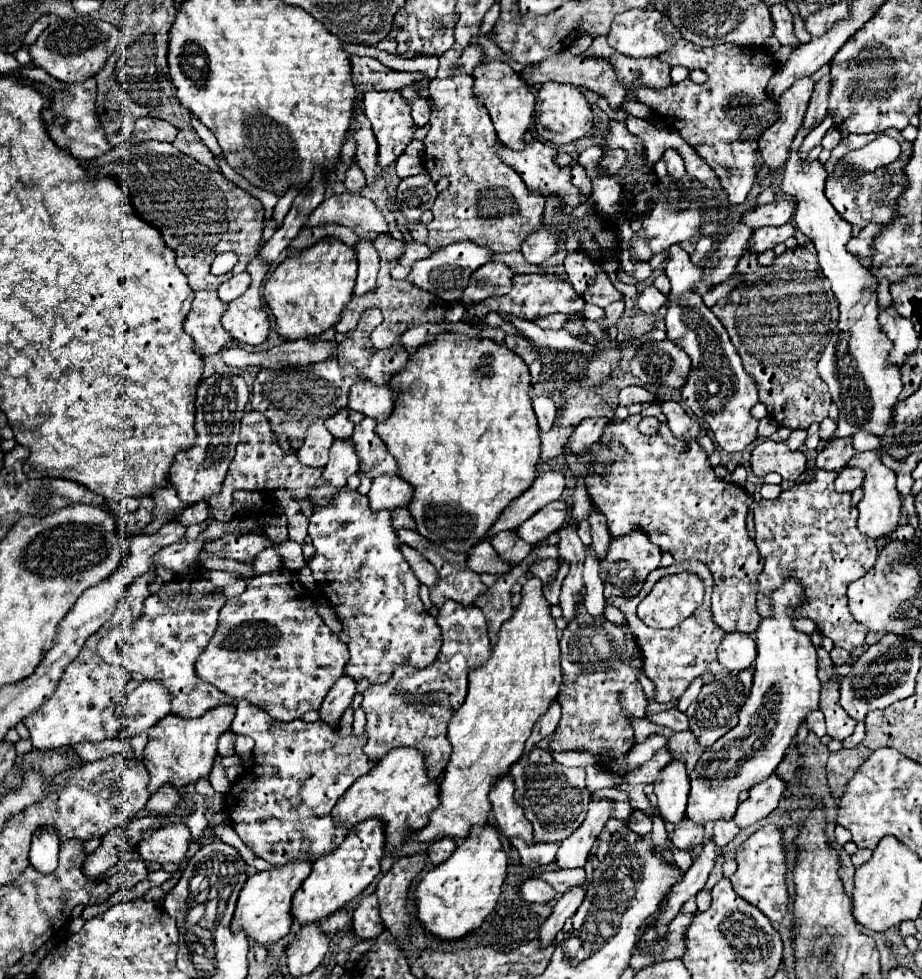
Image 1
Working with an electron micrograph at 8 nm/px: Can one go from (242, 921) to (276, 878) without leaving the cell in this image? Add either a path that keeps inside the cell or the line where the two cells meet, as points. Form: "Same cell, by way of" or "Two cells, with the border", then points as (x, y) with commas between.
Same cell, by way of (262, 900)

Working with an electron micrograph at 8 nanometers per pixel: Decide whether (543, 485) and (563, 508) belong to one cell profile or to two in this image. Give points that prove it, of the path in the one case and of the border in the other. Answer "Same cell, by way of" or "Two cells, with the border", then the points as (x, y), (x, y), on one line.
Two cells, with the border (514, 530), (521, 523), (530, 519), (531, 515), (543, 510), (543, 507), (546, 507), (549, 503), (562, 499)

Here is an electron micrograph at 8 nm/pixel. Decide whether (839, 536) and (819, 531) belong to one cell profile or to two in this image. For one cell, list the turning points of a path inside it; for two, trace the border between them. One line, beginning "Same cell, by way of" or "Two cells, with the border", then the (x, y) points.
Same cell, by way of (833, 540)

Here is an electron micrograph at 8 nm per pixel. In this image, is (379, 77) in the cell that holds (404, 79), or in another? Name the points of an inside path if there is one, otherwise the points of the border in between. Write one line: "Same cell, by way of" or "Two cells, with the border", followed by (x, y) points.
Same cell, by way of (383, 78)

